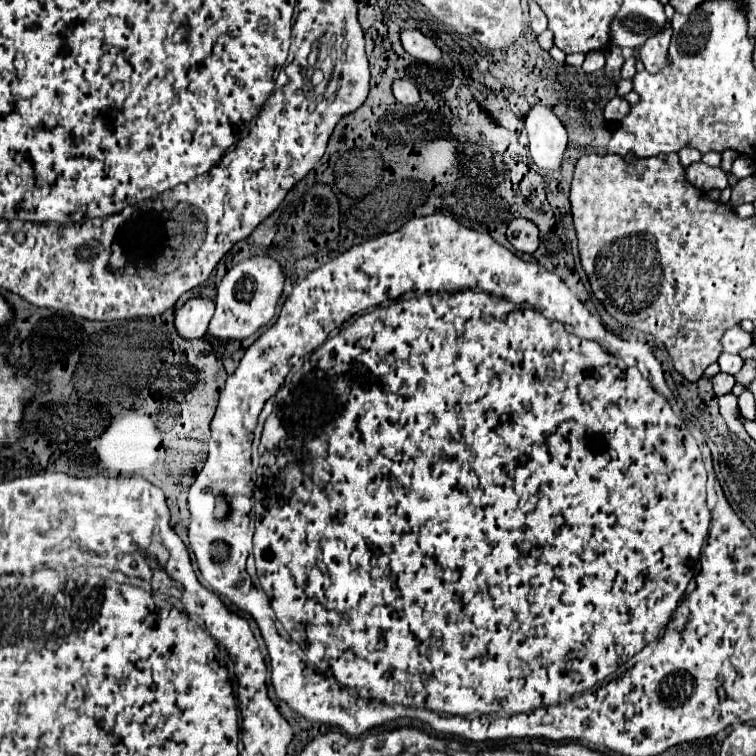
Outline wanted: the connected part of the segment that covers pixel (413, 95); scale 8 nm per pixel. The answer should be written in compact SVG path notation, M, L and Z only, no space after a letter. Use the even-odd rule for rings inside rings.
M395 80L395 84L393 84L393 96L395 96L403 106L415 106L415 104L419 104L419 100L421 100L419 90L417 90L409 80Z

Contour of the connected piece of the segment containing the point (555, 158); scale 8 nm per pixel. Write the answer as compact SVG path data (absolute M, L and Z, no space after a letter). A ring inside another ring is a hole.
M533 106L525 116L533 162L543 170L561 170L567 150L567 130L545 106Z

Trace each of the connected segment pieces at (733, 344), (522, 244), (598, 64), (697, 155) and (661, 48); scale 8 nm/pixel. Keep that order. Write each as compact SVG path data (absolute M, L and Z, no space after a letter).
M739 324L731 330L727 330L721 338L721 346L723 346L723 352L729 352L729 354L741 354L741 350L753 346L753 336L743 332L739 328Z
M515 218L507 228L507 240L519 252L533 254L539 246L539 228L525 218Z
M601 50L589 52L585 56L585 62L583 62L585 72L599 72L599 70L603 70L603 66L605 66L605 54Z
M685 146L685 148L681 148L677 154L679 154L683 166L689 166L689 164L701 160L701 152L699 152L697 148L689 148L689 146Z
M667 24L667 28L659 32L659 36L647 40L643 48L639 48L639 58L649 74L657 74L669 66L669 50L667 50L669 40L671 40L671 24Z

